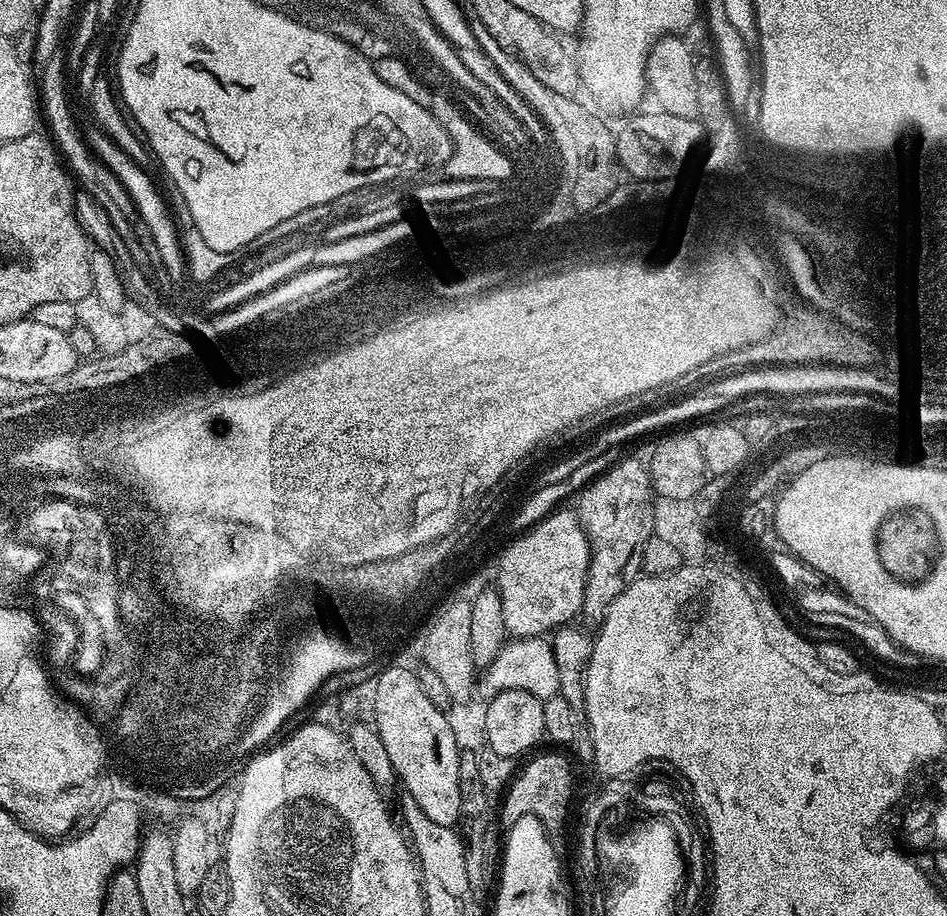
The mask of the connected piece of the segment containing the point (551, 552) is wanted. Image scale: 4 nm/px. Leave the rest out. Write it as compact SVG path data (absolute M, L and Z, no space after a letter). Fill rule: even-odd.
M553 511L544 516L539 523L533 524L523 535L517 535L503 553L503 567L496 574L494 587L499 592L502 602L502 615L505 630L512 638L525 636L544 636L553 630L575 621L584 607L584 591L588 567L592 557L592 545L584 532L584 526L575 511Z

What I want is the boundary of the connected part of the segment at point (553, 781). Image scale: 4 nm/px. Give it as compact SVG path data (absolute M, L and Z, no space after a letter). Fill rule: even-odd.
M544 752L541 756L533 755L528 765L517 771L513 781L508 785L503 797L504 805L500 808L500 816L505 825L511 826L518 818L533 816L542 822L548 831L548 839L560 842L564 836L564 823L568 820L568 803L572 800L572 768L564 756L556 752Z

